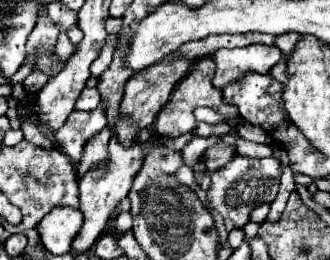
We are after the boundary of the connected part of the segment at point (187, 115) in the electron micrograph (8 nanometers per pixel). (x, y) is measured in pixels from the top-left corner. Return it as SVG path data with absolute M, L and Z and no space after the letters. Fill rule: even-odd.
M202 57L198 61L194 61L194 65L190 67L188 75L178 83L178 87L174 87L172 95L170 95L170 103L166 103L166 107L162 107L158 119L156 119L156 129L162 137L180 137L184 133L190 133L196 125L196 117L194 117L194 107L209 107L222 113L226 117L226 121L236 119L238 117L238 109L234 105L224 103L222 91L216 89L212 85L212 77L214 77L214 61L210 57Z

